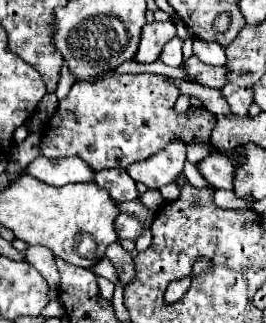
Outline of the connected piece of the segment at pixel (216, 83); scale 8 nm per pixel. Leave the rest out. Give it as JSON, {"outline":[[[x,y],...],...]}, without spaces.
{"outline":[[[191,57],[187,61],[187,67],[185,71],[201,85],[205,87],[213,87],[213,89],[221,89],[221,85],[225,85],[227,81],[227,69],[225,67],[211,67],[211,65],[205,65],[201,63],[197,57]]]}

